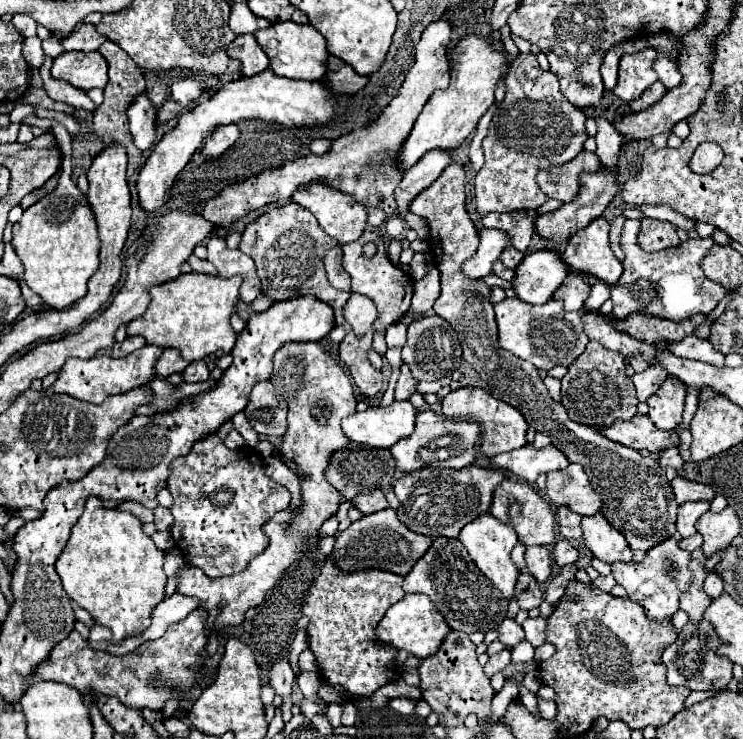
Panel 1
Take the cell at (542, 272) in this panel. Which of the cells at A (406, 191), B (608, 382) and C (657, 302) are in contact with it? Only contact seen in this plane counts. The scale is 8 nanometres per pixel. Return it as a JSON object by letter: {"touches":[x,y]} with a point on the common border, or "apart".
{"A":"apart","B":"apart","C":"apart"}

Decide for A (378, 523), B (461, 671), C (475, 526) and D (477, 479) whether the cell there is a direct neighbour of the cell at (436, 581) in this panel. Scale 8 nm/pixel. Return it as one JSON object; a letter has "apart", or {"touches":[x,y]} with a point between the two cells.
{"A":{"touches":[420,558]},"B":{"touches":[460,630]},"C":{"touches":[480,570]},"D":{"touches":[446,536]}}

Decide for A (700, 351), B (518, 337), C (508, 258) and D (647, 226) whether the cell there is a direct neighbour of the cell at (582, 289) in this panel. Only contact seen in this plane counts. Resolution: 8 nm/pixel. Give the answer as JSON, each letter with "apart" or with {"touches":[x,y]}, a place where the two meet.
{"A":"apart","B":{"touches":[563,305]},"C":"apart","D":"apart"}

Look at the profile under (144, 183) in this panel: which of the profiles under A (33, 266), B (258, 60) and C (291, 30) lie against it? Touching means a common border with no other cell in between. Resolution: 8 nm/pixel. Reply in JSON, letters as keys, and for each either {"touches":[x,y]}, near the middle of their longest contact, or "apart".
{"A":"apart","B":{"touches":[253,74]},"C":{"touches":[292,78]}}

